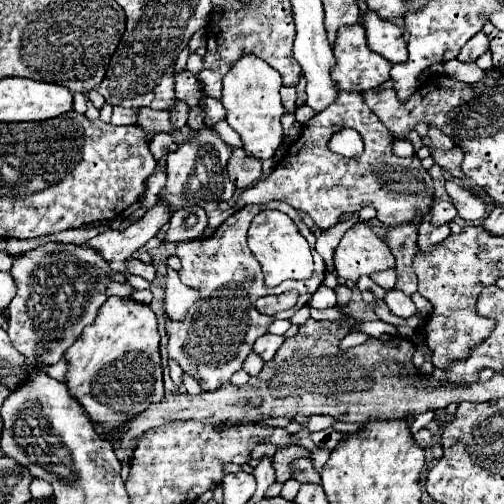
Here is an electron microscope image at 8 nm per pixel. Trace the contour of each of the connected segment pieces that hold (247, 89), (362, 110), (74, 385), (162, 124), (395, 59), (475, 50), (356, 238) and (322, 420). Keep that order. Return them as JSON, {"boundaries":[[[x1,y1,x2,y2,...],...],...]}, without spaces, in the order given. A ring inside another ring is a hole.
{"boundaries":[[[242,55,230,71,224,75,224,89,222,89,222,105,228,111,228,125,242,137,244,151,258,159,270,159,278,145,282,143,282,125,280,117,284,115,280,103,280,87,282,79,280,73,264,63,256,55]],[[340,91,338,99,328,109,316,113,304,125,300,137,290,145,288,153,276,163,274,171,266,179,248,187,248,191,242,191,242,195,238,197,236,203,238,203,238,207,246,207,246,205,264,205,270,199,280,199,298,211,306,211,322,231,332,227,334,223,338,223,338,217,342,213,358,213,366,205,372,205,378,211,378,219,386,225,388,223,410,223,416,217,426,217,432,209,432,203,434,203,434,181,432,181,430,173,422,167,422,163,416,155,414,157,396,157,392,153,392,143,394,143,394,137,380,123,380,119,366,107,362,95],[334,125,356,129,362,135,364,145,366,145,364,155,348,159,348,157,332,153,328,149,328,139,332,137]],[[110,297,100,307,92,327,88,325,80,335,80,339,72,347,68,347,64,359,70,365,66,373,66,385,72,397,80,401,80,405,90,415,90,419,100,423,108,435,116,435,112,441,120,439,120,433,128,429,128,423,136,415,140,415,140,411,146,411,152,403,160,403,164,399,164,381,162,381,162,365,160,365,160,333,158,333,156,313,150,309,150,305,138,303,134,299]],[[140,107,138,109,138,125,146,131,150,131,152,135,160,133,160,131,172,131,170,125,170,113,168,111,156,111,156,109,148,109,148,107]],[[368,9,364,13,364,29,368,47,380,55,384,55,392,63,402,63,408,59,408,51,402,39,402,29,392,21,384,21,376,15,376,11]],[[478,31,478,33,476,33,472,39,468,39,468,43,460,49,458,59,460,59,460,61,476,61,476,57,482,55,482,53,486,53,486,51,488,51,488,37,486,37,486,33]],[[362,221,354,223,334,253,334,267,338,277,358,281,362,275,394,267,394,257,388,245]],[[310,415,306,423,300,423,302,427,310,429,310,431,322,431,326,427,330,427,334,423,334,417,328,417,328,415]]]}

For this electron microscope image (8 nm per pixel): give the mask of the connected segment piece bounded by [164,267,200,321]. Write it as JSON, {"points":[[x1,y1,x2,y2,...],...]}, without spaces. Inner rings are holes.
{"points":[[168,267,168,271,166,271,166,299,164,299,166,315,174,321,182,321,186,317,188,309,192,305,196,305,198,301,200,301,200,291,182,285,178,273]]}

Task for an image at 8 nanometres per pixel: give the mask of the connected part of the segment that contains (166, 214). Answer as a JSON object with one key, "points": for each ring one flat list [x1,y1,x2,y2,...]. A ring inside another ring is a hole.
{"points":[[158,199,158,203,140,221,130,225,126,231,106,229,104,233,90,239,88,245,98,249,114,271,130,277,122,261,130,259,134,251,144,247,144,243,148,243,158,233,158,229,170,221,170,217,172,217,172,211,168,203,164,203,164,199]]}

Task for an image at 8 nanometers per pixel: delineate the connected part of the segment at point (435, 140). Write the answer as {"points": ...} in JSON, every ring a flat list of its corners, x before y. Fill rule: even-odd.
{"points":[[430,127,430,131,428,131,428,137,430,137,430,141,432,141,432,147,434,149,444,149,444,151,448,151,448,149,454,149,454,143,452,143,452,139,450,137,446,137,440,129,434,129,434,127]]}

